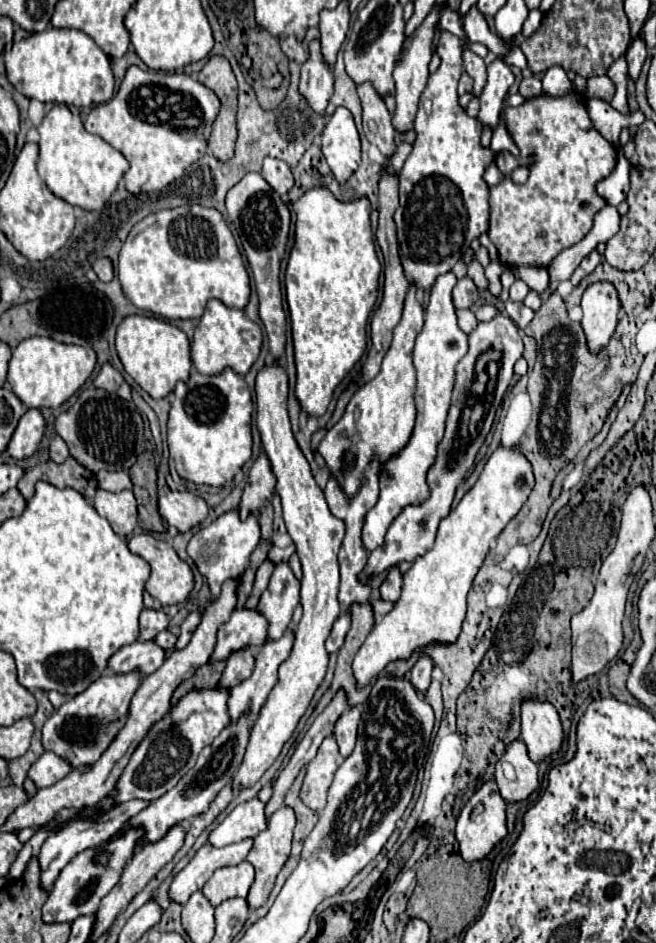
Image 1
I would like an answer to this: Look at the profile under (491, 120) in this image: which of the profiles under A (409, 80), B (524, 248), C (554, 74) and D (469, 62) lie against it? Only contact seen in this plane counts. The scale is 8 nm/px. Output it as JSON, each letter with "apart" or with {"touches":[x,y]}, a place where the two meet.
{"A":"apart","B":{"touches":[501,112]},"C":"apart","D":{"touches":[485,82]}}

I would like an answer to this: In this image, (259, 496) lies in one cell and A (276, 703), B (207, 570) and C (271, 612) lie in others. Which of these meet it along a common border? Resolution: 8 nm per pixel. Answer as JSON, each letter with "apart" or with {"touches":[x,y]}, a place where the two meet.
{"A":{"touches":[271,469]},"B":{"touches":[247,516]},"C":"apart"}

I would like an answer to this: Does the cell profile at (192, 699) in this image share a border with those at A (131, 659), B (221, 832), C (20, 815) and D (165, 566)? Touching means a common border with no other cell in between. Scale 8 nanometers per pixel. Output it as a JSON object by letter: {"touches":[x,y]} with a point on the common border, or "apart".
{"A":"apart","B":"apart","C":{"touches":[135,749]},"D":"apart"}

